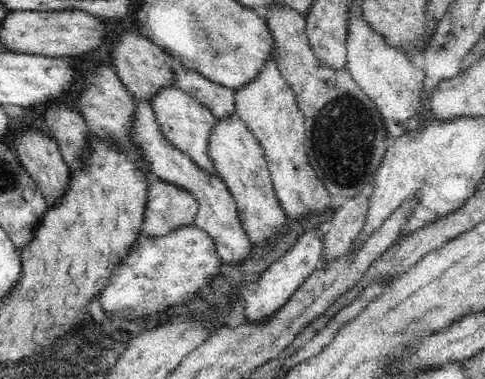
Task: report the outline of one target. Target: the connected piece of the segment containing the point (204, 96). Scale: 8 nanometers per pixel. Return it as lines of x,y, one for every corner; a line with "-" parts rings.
184,65
174,68
174,85
203,103
218,119
235,115
234,90

